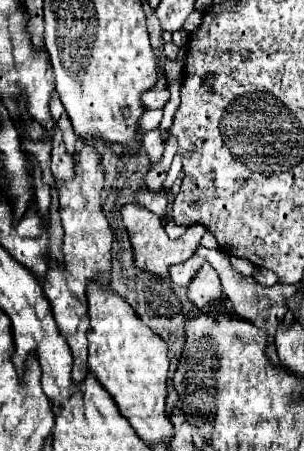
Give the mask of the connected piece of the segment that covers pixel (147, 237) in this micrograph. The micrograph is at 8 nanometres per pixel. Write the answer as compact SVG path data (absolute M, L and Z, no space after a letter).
M125 204L121 208L121 216L123 216L123 224L129 232L131 246L133 246L133 252L135 252L135 266L139 266L143 270L149 270L153 274L159 274L159 276L167 276L167 268L171 264L179 264L179 262L189 260L195 254L203 234L207 232L207 228L203 224L193 224L193 226L187 228L187 232L181 238L171 240L167 236L165 228L163 228L161 218L153 212L149 212L147 208L139 206L139 204Z

